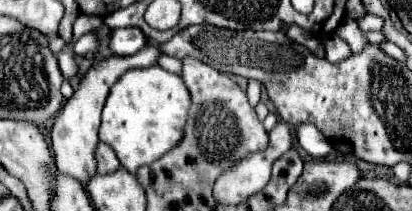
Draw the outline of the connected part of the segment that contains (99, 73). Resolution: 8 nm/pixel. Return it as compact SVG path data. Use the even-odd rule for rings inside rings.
M149 46L145 48L145 52L137 52L137 56L113 56L113 58L107 58L99 64L95 64L87 74L85 78L81 80L79 88L75 90L73 98L69 98L65 102L65 108L61 110L61 116L57 116L57 120L53 122L53 128L51 128L51 144L53 144L53 158L55 158L55 164L59 168L61 174L65 176L71 176L73 180L77 180L79 184L87 184L95 174L97 174L97 160L95 160L95 150L99 146L99 122L101 122L101 110L103 110L103 104L105 104L105 98L109 94L109 88L117 82L117 78L131 70L131 68L147 68L147 66L153 66L157 64L157 58L161 56L163 52L155 46Z

